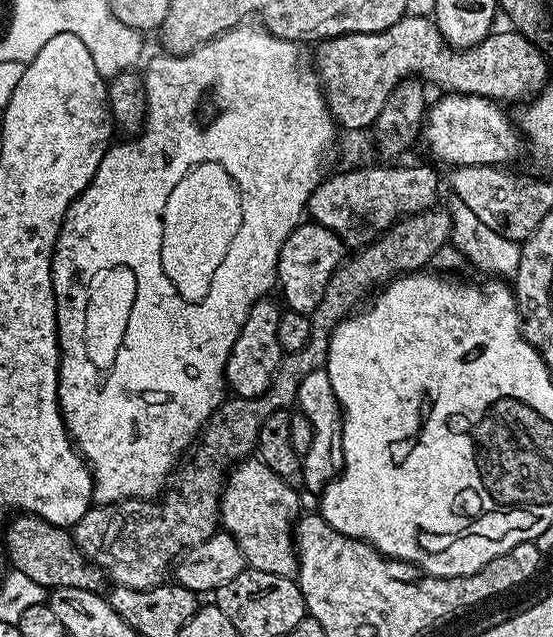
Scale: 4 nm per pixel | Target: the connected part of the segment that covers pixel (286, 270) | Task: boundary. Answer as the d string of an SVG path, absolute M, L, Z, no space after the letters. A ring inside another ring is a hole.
M304 221L281 244L281 256L277 260L278 293L283 293L282 301L286 309L296 310L310 316L321 304L321 296L331 279L331 273L345 261L345 244L329 228L318 226L315 222Z

